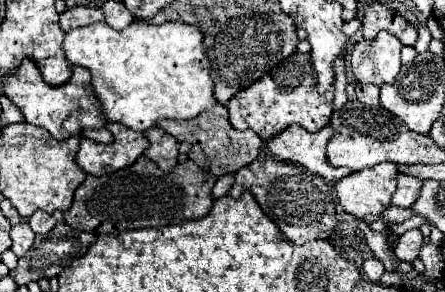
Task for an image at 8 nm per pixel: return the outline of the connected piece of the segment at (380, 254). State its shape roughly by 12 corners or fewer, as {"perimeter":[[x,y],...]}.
{"perimeter":[[358,219],[358,227],[375,257],[388,272],[396,271],[398,260],[388,249],[386,236],[372,231]]}

